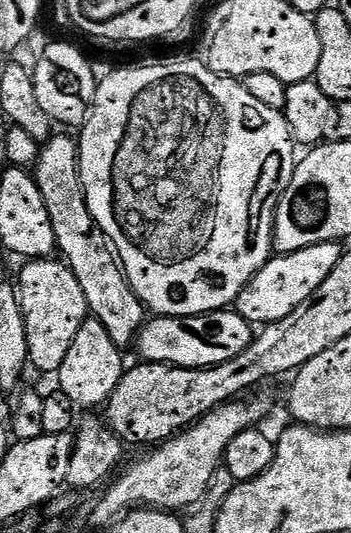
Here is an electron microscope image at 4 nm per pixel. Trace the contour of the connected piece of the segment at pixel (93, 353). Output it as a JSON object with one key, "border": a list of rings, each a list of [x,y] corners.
{"border":[[[87,319],[80,327],[80,331],[76,331],[76,339],[72,339],[72,347],[68,347],[64,363],[60,363],[56,374],[57,388],[79,410],[97,410],[94,408],[97,405],[98,408],[105,406],[112,391],[116,391],[120,383],[124,372],[122,357],[124,357],[123,350],[118,349],[116,343],[112,343],[112,335],[104,331],[104,323]]]}

